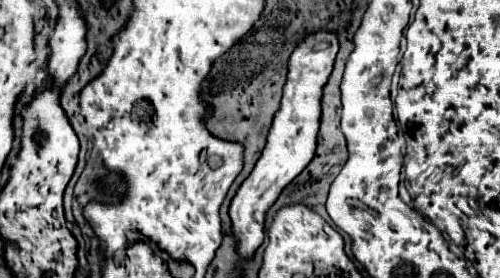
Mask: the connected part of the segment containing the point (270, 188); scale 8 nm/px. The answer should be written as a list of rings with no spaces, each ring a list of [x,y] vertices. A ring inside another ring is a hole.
[[[331,32],[311,34],[307,42],[301,42],[295,48],[295,54],[289,58],[289,74],[287,86],[283,90],[283,106],[279,114],[275,114],[275,122],[271,126],[271,134],[267,138],[267,146],[245,178],[245,182],[235,192],[229,216],[233,222],[233,236],[235,236],[235,252],[251,260],[255,250],[261,246],[265,238],[265,214],[275,204],[281,190],[297,176],[301,170],[311,162],[317,144],[317,130],[319,130],[319,116],[321,116],[321,90],[333,70],[333,60],[337,56],[339,42],[337,36]]]

